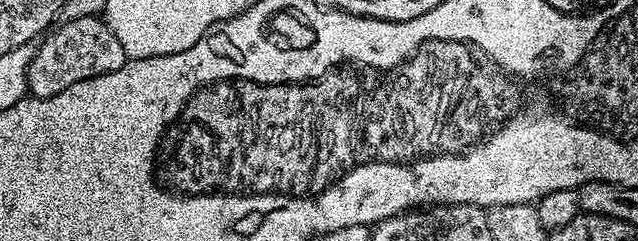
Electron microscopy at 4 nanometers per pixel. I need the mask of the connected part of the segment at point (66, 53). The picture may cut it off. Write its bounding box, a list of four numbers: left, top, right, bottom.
[27,16,127,98]

